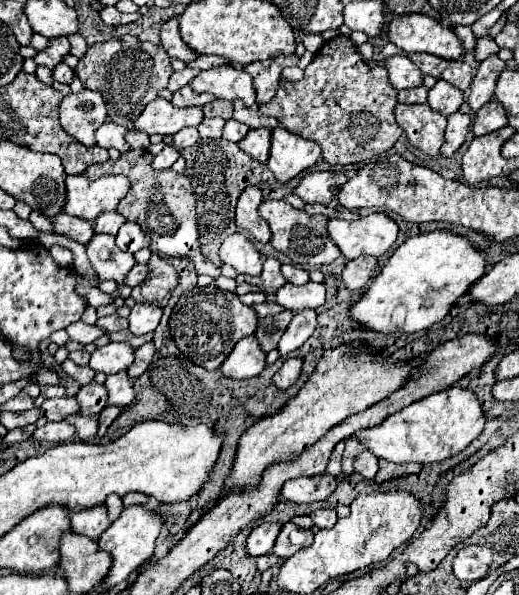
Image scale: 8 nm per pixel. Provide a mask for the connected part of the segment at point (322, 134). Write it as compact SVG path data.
M336 36L330 42L326 42L314 60L306 66L304 78L298 82L288 82L280 78L280 86L274 94L274 98L266 104L260 104L258 110L264 116L276 118L286 130L300 134L306 140L316 142L322 148L322 156L332 166L346 166L370 160L376 154L388 152L396 140L402 136L402 128L394 120L394 108L396 108L396 90L390 86L388 74L384 68L374 66L370 68L360 52L356 50L354 42L346 36Z

